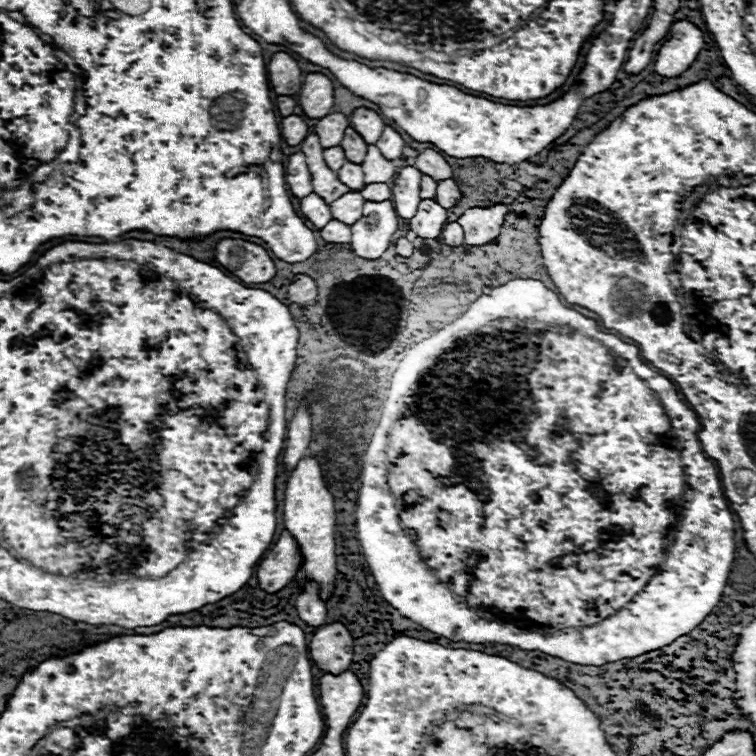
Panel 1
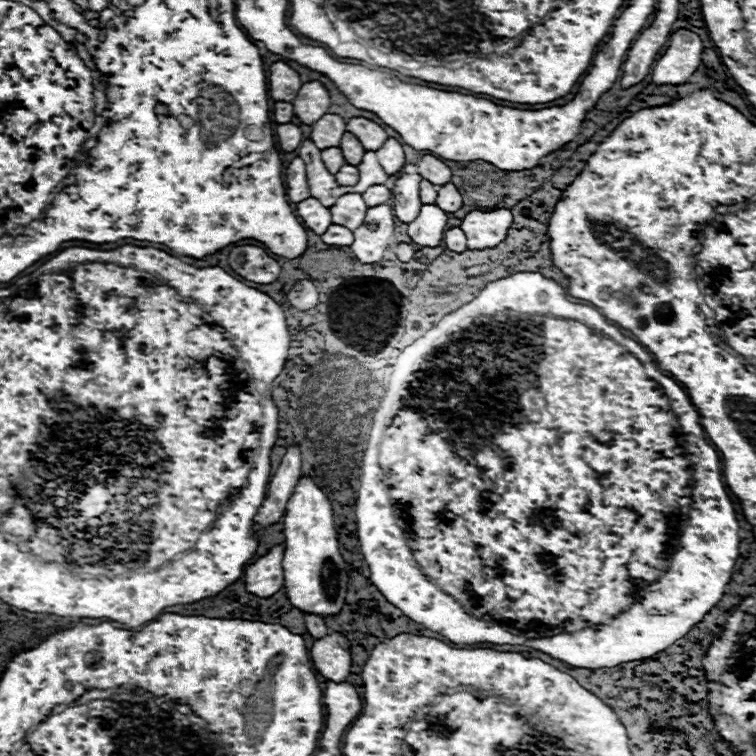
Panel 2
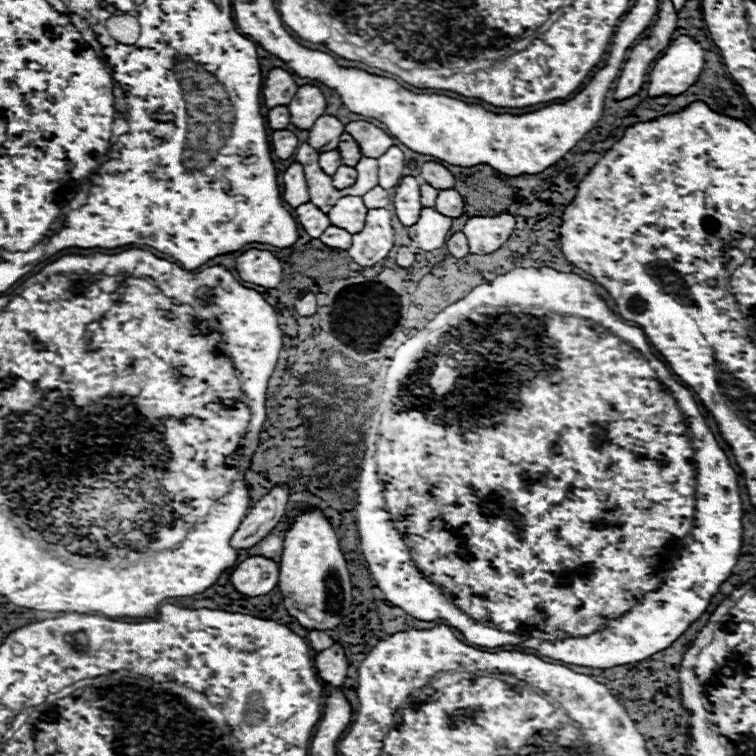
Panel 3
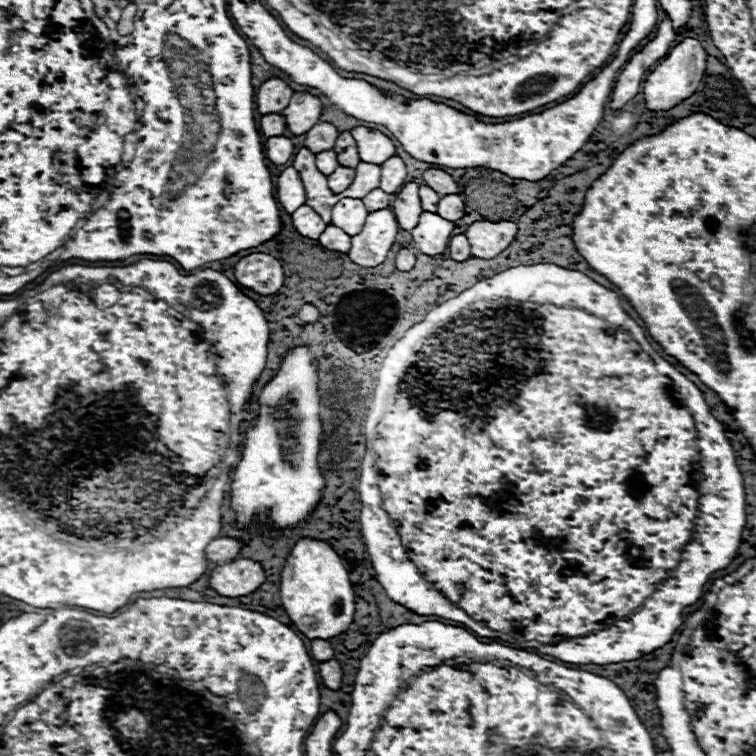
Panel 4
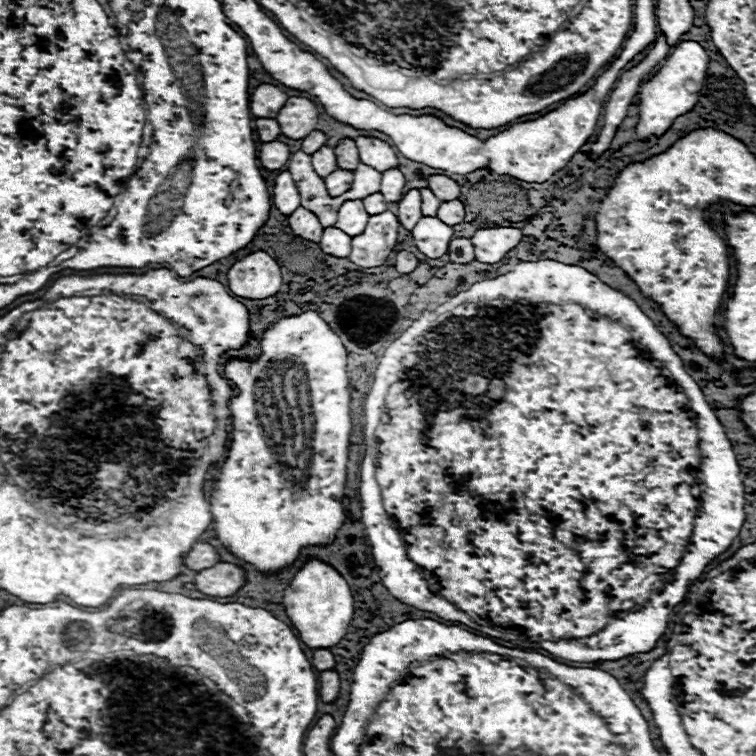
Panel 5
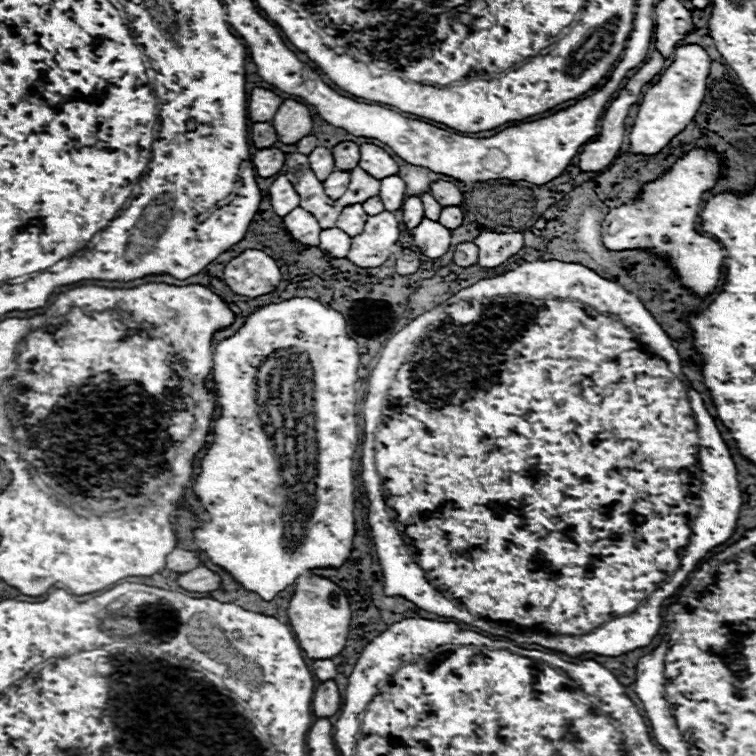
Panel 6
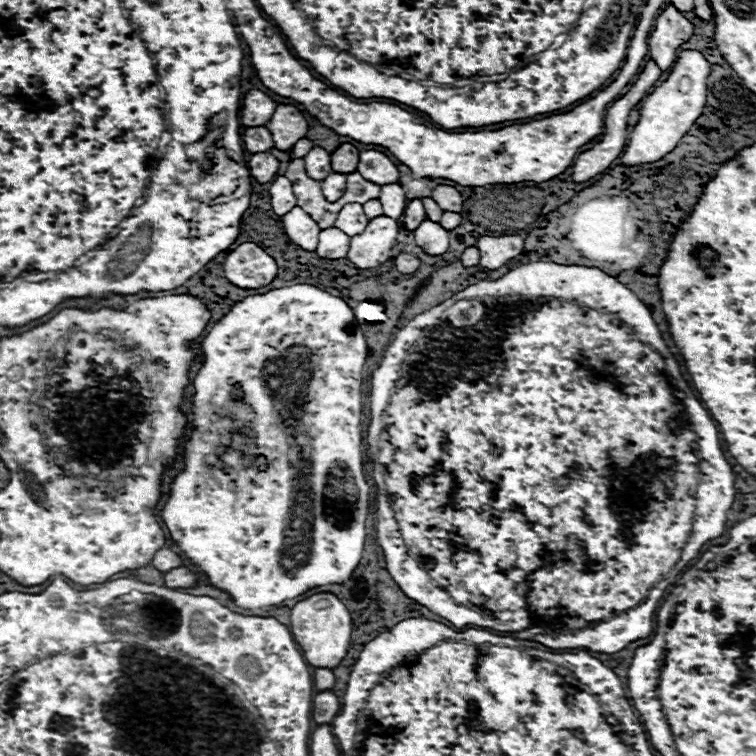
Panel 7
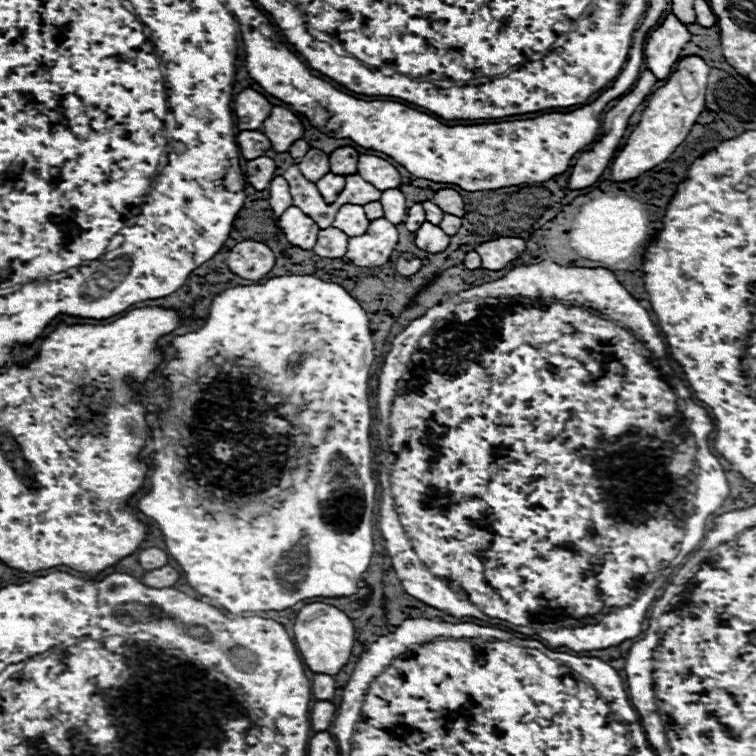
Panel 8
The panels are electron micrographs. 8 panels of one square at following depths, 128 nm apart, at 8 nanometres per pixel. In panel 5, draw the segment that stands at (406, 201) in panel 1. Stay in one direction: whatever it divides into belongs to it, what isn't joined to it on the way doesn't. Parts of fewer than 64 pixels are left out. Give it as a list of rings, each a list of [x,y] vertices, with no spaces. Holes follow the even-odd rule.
[[[416,188],[408,190],[408,192],[398,200],[398,212],[396,212],[396,216],[398,216],[400,224],[402,224],[406,230],[412,230],[412,228],[418,224],[418,220],[420,220],[420,216],[422,216],[420,204],[422,204],[422,200],[420,200],[420,192],[418,192]]]

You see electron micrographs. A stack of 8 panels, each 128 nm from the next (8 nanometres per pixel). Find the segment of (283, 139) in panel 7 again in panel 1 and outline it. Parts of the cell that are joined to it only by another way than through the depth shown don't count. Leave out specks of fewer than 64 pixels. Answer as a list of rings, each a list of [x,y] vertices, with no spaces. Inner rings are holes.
[[[310,72],[298,94],[298,104],[308,118],[322,118],[332,112],[334,106],[334,86],[326,74]]]

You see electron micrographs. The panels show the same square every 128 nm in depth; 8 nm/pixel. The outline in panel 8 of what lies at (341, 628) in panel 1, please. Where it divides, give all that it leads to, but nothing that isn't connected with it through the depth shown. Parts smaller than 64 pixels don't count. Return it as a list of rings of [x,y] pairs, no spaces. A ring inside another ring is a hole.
[[[316,700],[310,712],[310,720],[312,720],[312,728],[316,732],[324,732],[330,730],[332,720],[336,714],[336,706],[330,700]]]

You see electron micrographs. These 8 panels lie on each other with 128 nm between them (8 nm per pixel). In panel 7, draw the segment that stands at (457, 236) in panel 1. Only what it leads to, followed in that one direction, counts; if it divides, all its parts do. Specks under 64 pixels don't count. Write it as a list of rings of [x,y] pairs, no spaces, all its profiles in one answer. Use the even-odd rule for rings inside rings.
[[[468,246],[468,248],[462,252],[462,256],[460,256],[460,262],[462,262],[464,266],[476,266],[478,260],[480,260],[480,256],[478,256],[478,248],[476,248],[476,246]]]

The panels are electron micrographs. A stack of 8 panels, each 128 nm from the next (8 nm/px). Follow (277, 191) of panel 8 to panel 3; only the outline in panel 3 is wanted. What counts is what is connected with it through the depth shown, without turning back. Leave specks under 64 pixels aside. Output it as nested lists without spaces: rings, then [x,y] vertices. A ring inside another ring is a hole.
[[[294,162],[290,168],[284,172],[284,194],[282,198],[292,206],[300,206],[308,202],[308,188],[306,188],[306,178],[304,178],[304,168]]]

